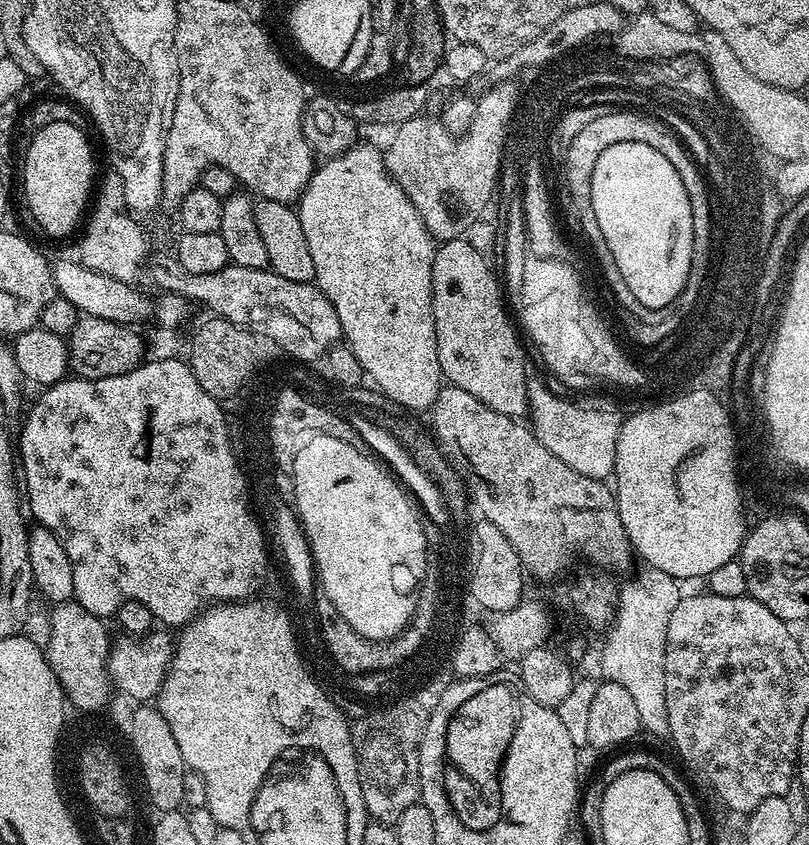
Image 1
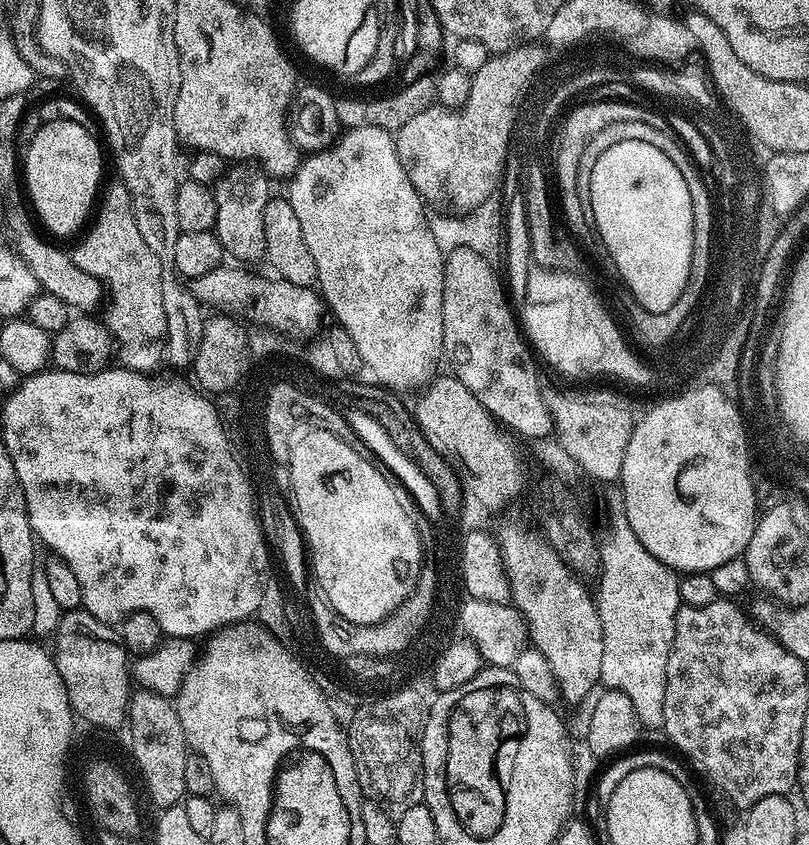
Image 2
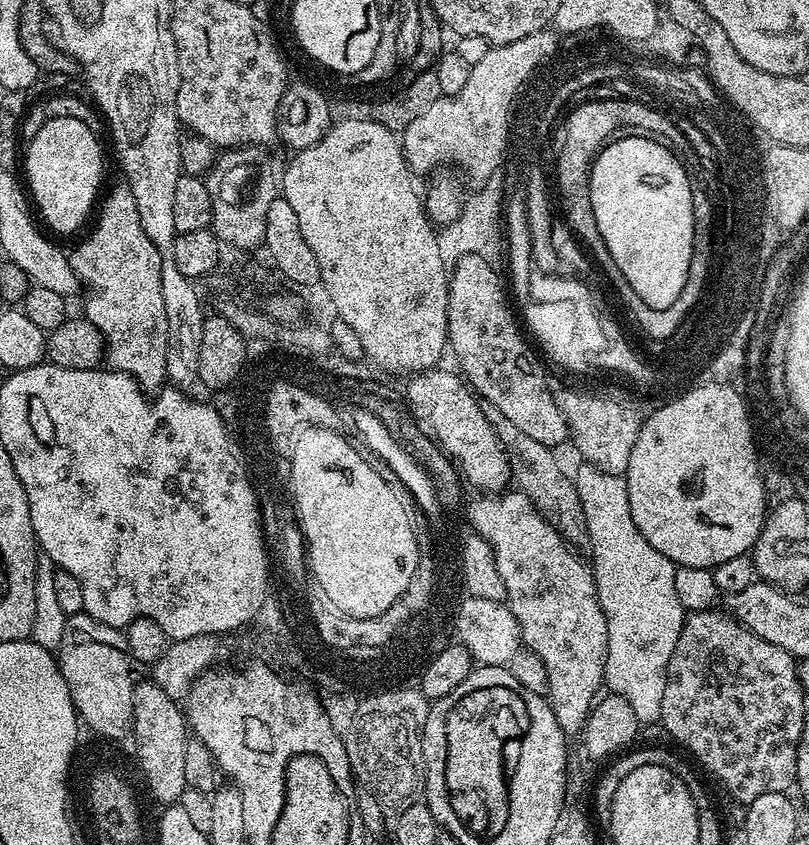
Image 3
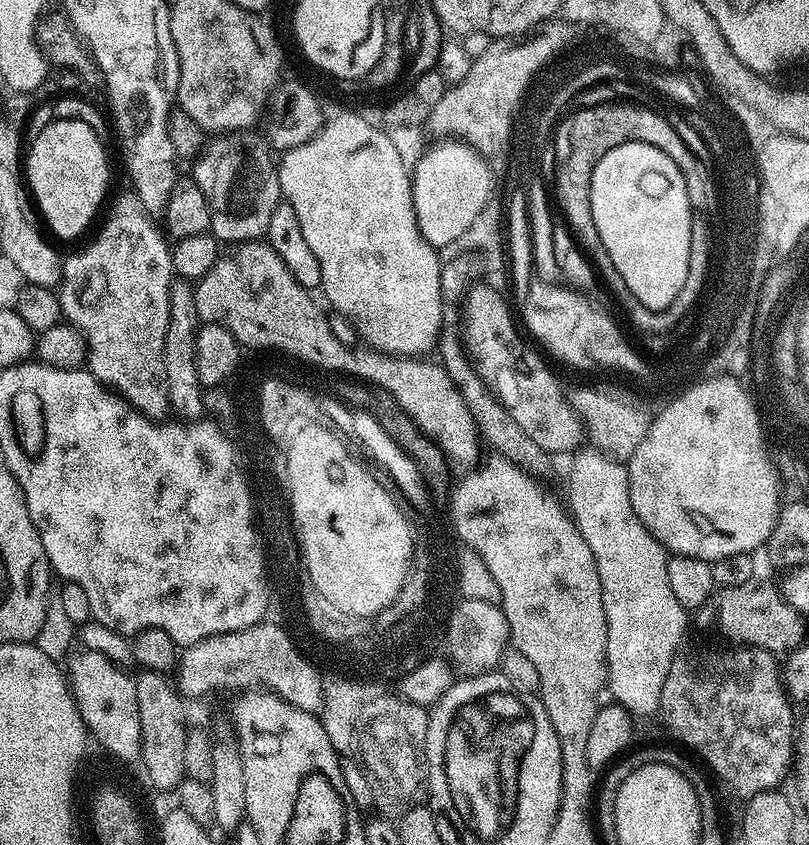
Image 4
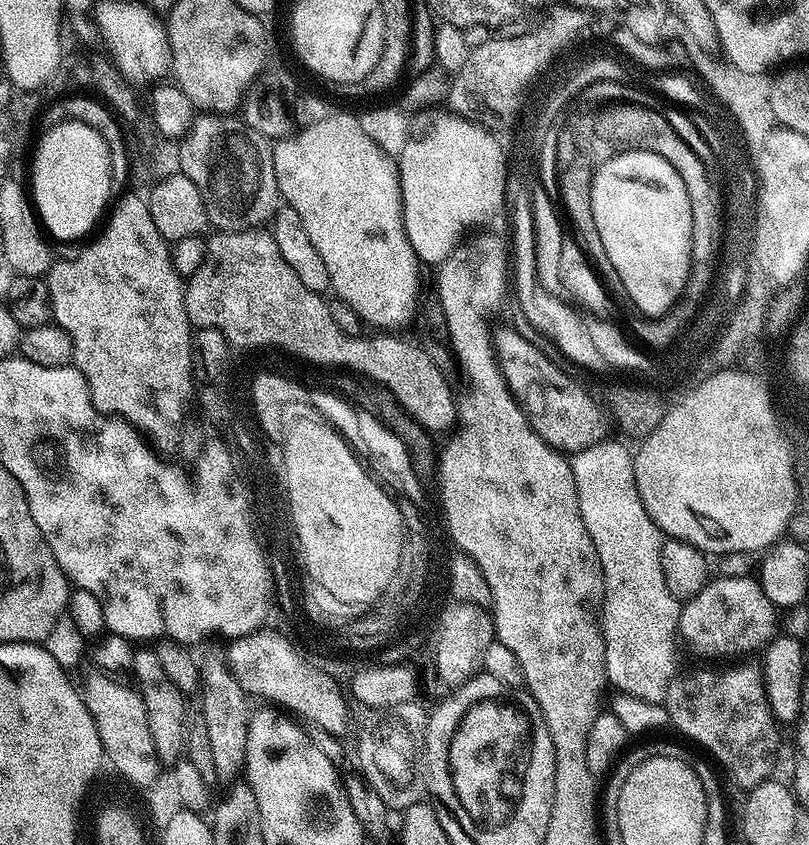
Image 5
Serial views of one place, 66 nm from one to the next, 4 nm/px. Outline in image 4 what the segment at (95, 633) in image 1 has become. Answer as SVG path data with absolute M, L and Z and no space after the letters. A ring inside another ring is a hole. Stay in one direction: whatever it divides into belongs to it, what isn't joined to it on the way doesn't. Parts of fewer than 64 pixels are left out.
M84 648L72 653L75 657L72 662L72 681L75 681L76 696L79 696L85 720L88 720L100 740L108 745L108 748L112 748L112 751L119 752L122 756L134 754L137 722L132 684L104 660L102 650Z

